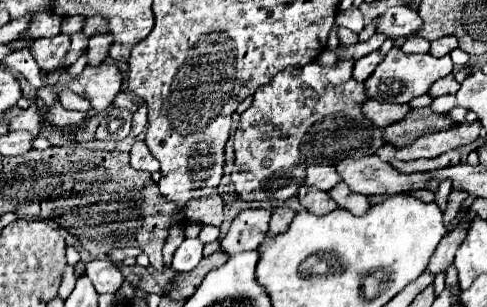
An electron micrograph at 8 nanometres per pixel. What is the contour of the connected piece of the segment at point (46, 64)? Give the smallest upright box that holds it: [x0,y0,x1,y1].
[31,35,69,73]

